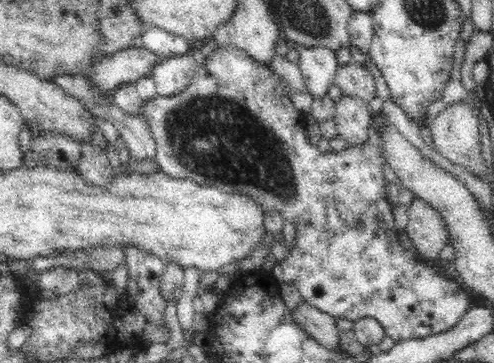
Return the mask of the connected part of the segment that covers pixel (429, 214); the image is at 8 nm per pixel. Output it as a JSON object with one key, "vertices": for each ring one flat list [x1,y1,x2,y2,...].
{"vertices":[[415,198,408,207,406,233,423,260,436,262,439,251,450,241,450,233,440,211,429,202]]}

